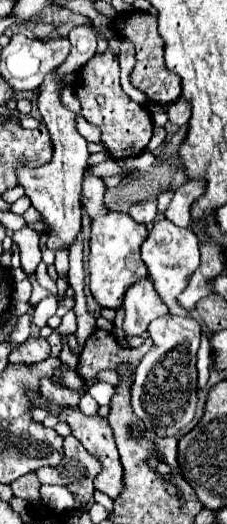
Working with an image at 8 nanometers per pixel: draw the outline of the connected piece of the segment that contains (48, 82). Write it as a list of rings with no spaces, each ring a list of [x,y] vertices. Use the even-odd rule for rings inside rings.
[[[55,73],[45,77],[37,105],[39,105],[39,113],[43,117],[43,123],[51,135],[53,159],[51,159],[51,163],[37,167],[37,169],[19,167],[17,179],[19,179],[19,185],[25,187],[25,193],[31,199],[33,207],[37,211],[41,211],[41,215],[45,217],[45,221],[49,225],[47,249],[59,251],[59,249],[69,249],[81,231],[81,201],[79,201],[79,197],[81,197],[81,177],[83,177],[83,169],[87,165],[89,151],[87,151],[85,137],[75,129],[75,113],[71,113],[69,109],[65,109],[59,103],[59,91],[55,87]]]

